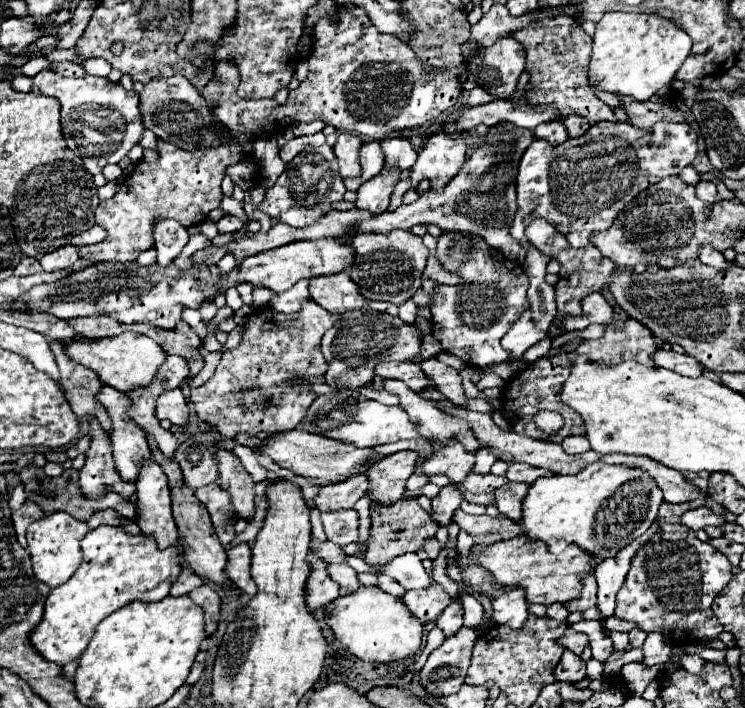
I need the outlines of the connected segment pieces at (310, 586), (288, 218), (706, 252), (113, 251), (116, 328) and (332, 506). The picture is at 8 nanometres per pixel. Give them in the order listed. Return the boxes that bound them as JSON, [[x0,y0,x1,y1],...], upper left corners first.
[[305,552,339,610],[259,144,347,228],[699,246,729,270],[79,142,227,262],[67,316,133,338],[315,474,369,510]]

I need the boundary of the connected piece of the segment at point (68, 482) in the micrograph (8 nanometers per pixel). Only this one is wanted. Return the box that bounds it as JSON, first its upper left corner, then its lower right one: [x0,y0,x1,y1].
[19,464,133,522]

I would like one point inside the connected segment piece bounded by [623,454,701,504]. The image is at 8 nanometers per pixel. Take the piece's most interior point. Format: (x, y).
(676, 489)

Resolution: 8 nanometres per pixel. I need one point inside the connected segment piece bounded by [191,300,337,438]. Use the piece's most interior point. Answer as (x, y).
(280, 355)

